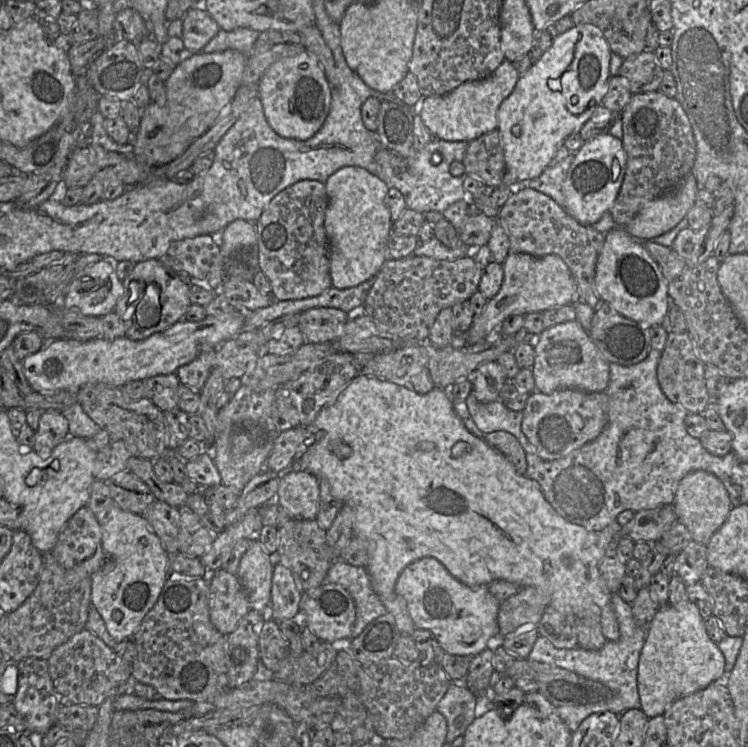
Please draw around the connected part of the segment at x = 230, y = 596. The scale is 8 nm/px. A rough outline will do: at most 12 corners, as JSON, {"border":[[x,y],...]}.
{"border":[[220,568],[209,581],[209,617],[223,635],[250,611],[236,575]]}

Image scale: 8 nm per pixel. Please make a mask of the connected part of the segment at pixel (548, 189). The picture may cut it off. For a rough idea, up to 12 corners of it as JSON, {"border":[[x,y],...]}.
{"border":[[576,152],[549,165],[528,187],[565,209],[563,182]]}

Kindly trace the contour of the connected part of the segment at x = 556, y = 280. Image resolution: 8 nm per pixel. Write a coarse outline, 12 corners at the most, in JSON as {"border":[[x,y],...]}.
{"border":[[509,252],[502,286],[465,344],[496,334],[512,314],[580,301],[558,255]]}

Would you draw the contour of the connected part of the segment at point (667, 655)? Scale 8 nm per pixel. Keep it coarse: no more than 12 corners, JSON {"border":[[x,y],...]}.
{"border":[[691,601],[659,607],[638,665],[641,710],[722,680]]}

